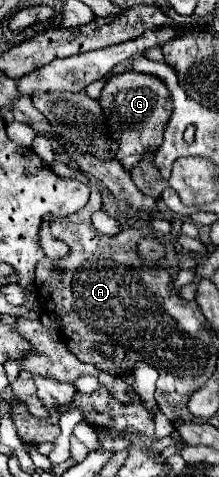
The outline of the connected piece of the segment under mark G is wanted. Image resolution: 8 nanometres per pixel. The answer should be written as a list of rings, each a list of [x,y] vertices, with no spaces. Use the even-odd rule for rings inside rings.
[[[137,71],[113,75],[101,91],[99,105],[107,115],[113,139],[121,143],[121,153],[117,153],[117,159],[123,163],[125,169],[137,165],[149,147],[159,147],[163,143],[163,131],[169,115],[173,113],[173,103],[169,89],[155,75],[145,75]]]

